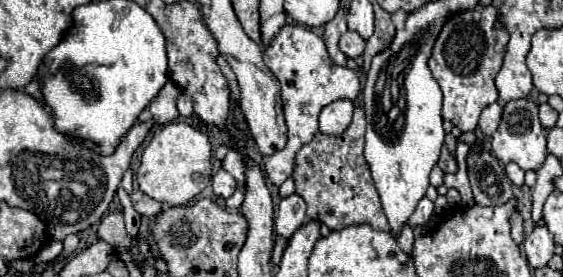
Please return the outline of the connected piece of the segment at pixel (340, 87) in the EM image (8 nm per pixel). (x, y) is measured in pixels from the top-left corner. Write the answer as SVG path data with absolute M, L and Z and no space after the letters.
M297 24L283 26L283 30L273 38L269 48L265 48L263 60L281 84L283 114L285 114L285 124L289 128L287 146L265 158L265 172L269 182L275 186L281 186L293 174L295 154L299 152L299 148L313 140L315 124L317 124L321 108L341 98L355 100L361 90L361 84L353 70L349 70L347 66L337 66L329 58L323 38L319 38L305 26L297 26Z

